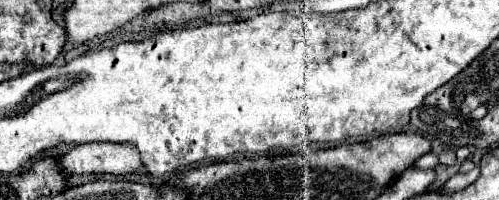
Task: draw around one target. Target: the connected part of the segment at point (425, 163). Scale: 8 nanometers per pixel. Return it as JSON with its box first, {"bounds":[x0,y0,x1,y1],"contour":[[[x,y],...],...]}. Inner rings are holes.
{"bounds":[414,152,438,169],"contour":[[[430,152],[430,154],[424,154],[424,156],[422,156],[422,158],[418,158],[418,160],[416,160],[416,164],[414,164],[414,166],[416,166],[416,168],[418,169],[434,169],[436,168],[436,166],[438,166],[438,156],[436,154],[434,154],[433,152]]]}

